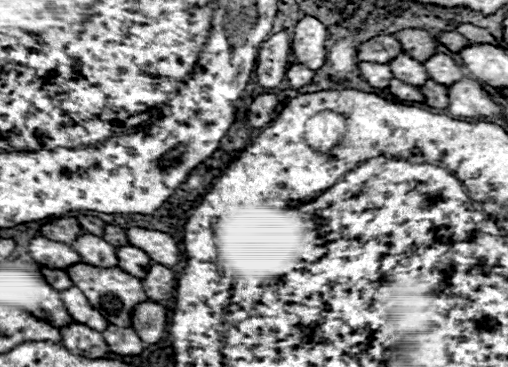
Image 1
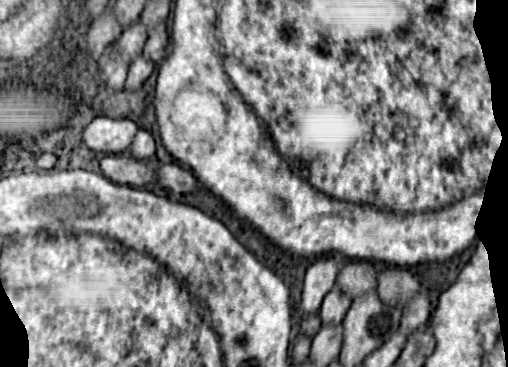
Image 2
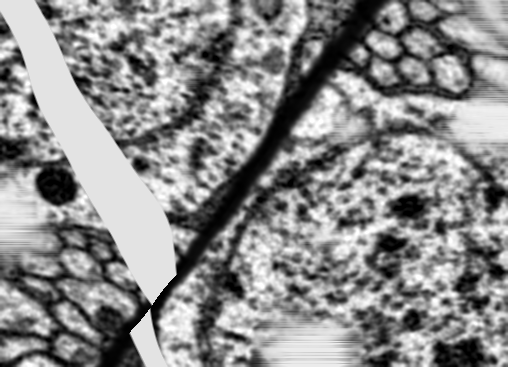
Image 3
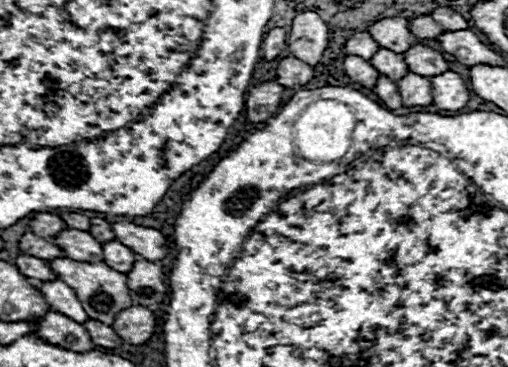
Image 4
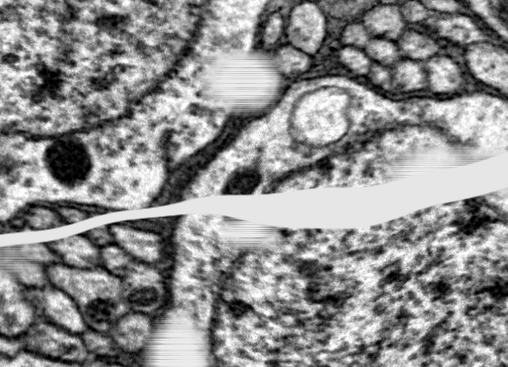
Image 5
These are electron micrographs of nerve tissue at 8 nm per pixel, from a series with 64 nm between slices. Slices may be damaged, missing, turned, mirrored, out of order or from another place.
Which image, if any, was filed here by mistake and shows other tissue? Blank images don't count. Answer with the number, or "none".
none

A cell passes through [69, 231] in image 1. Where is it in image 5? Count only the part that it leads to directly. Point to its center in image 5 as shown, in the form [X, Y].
[38, 218]

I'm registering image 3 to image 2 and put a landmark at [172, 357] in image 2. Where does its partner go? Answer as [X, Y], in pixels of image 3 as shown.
[115, 96]

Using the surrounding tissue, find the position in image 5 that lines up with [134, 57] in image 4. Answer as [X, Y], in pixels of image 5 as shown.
[132, 46]

